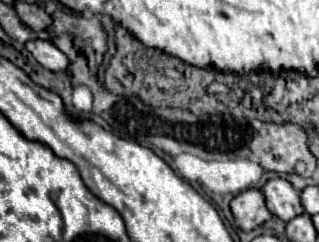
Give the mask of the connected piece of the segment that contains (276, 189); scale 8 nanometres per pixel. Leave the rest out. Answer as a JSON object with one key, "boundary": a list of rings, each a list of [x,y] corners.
{"boundary":[[[281,177],[269,179],[261,191],[265,195],[267,209],[273,215],[277,215],[279,219],[289,221],[303,213],[303,205],[299,201],[299,191],[295,191],[287,179],[281,179]]]}

